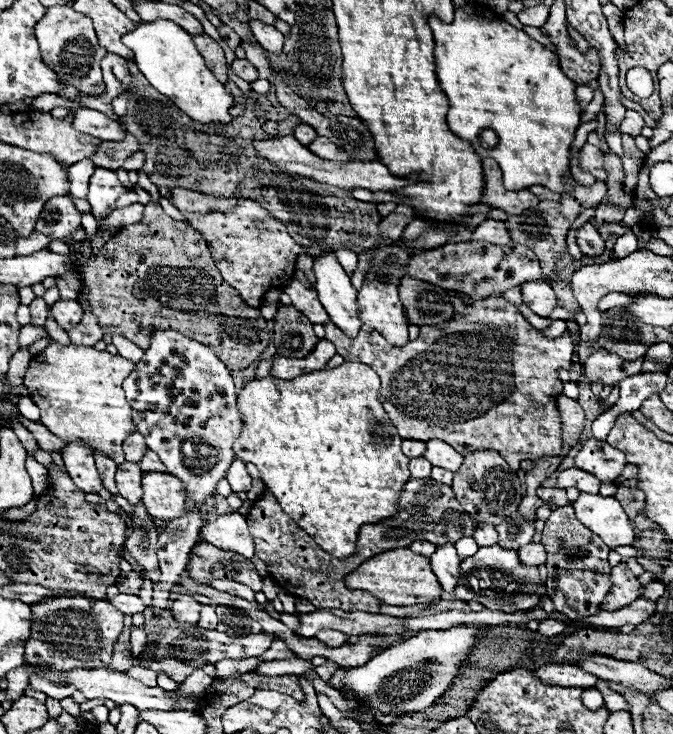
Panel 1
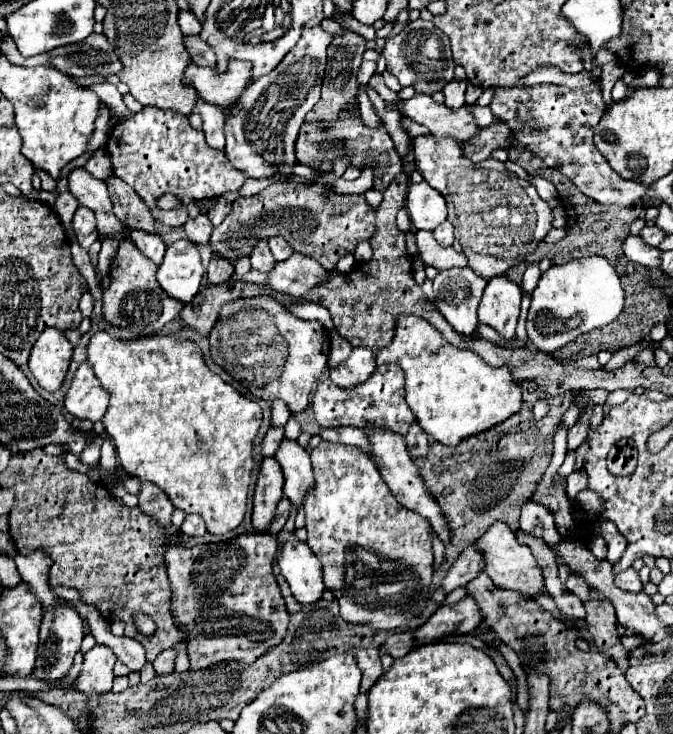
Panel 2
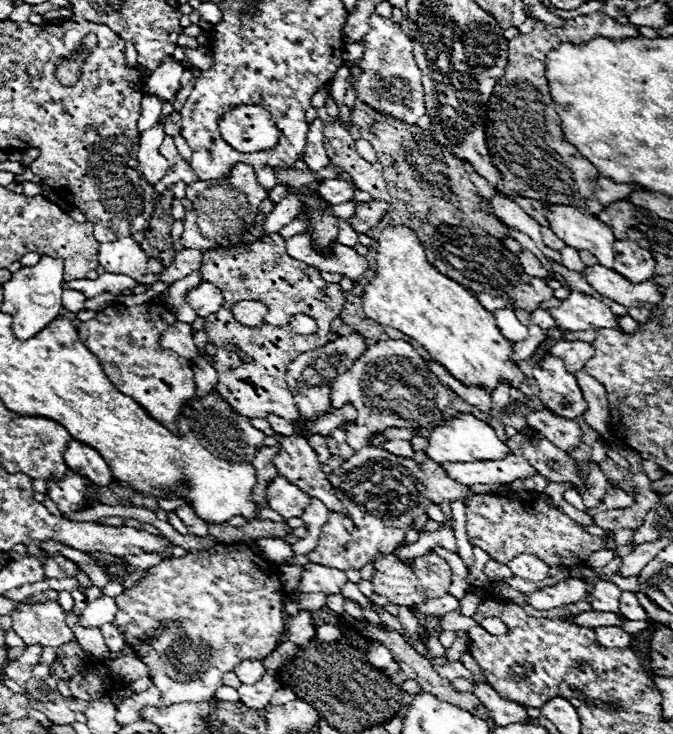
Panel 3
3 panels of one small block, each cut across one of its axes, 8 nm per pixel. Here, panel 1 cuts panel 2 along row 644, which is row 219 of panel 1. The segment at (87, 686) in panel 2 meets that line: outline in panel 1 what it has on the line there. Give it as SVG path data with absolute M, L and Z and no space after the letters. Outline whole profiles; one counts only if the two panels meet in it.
M96 168L90 178L90 190L88 190L88 202L92 206L90 214L96 220L104 220L114 210L116 200L124 192L128 190L120 184L116 172L108 172L106 168Z

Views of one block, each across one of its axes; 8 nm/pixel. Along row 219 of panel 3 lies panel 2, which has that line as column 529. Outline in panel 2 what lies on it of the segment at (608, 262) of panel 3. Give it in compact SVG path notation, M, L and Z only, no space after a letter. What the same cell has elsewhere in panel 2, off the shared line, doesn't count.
M494 522L486 532L484 536L480 536L474 546L478 548L478 552L484 556L484 562L486 562L486 568L484 572L492 578L492 582L498 586L498 588L510 588L510 590L516 590L520 592L522 596L528 596L528 598L536 598L540 594L544 594L544 578L542 578L542 572L540 572L540 566L536 564L532 552L528 546L524 544L518 544L514 532L510 530L508 524L504 522Z

